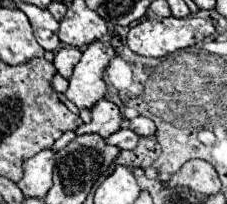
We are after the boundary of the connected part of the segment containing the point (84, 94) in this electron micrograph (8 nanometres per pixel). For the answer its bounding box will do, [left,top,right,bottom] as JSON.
[64,41,116,109]

